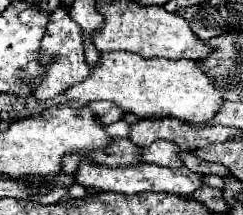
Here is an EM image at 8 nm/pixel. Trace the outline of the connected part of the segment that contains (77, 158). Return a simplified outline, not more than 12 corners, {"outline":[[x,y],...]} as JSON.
{"outline":[[76,153],[65,155],[61,172],[73,174],[80,161],[90,161]]}

